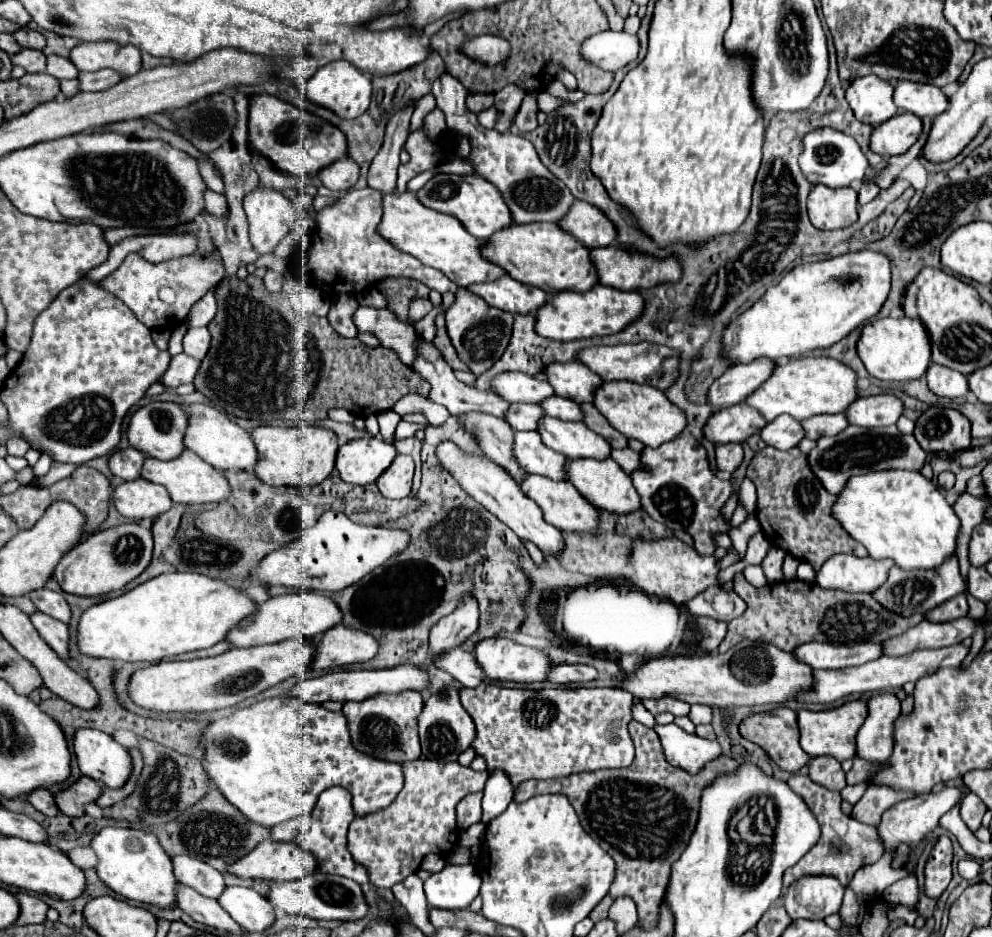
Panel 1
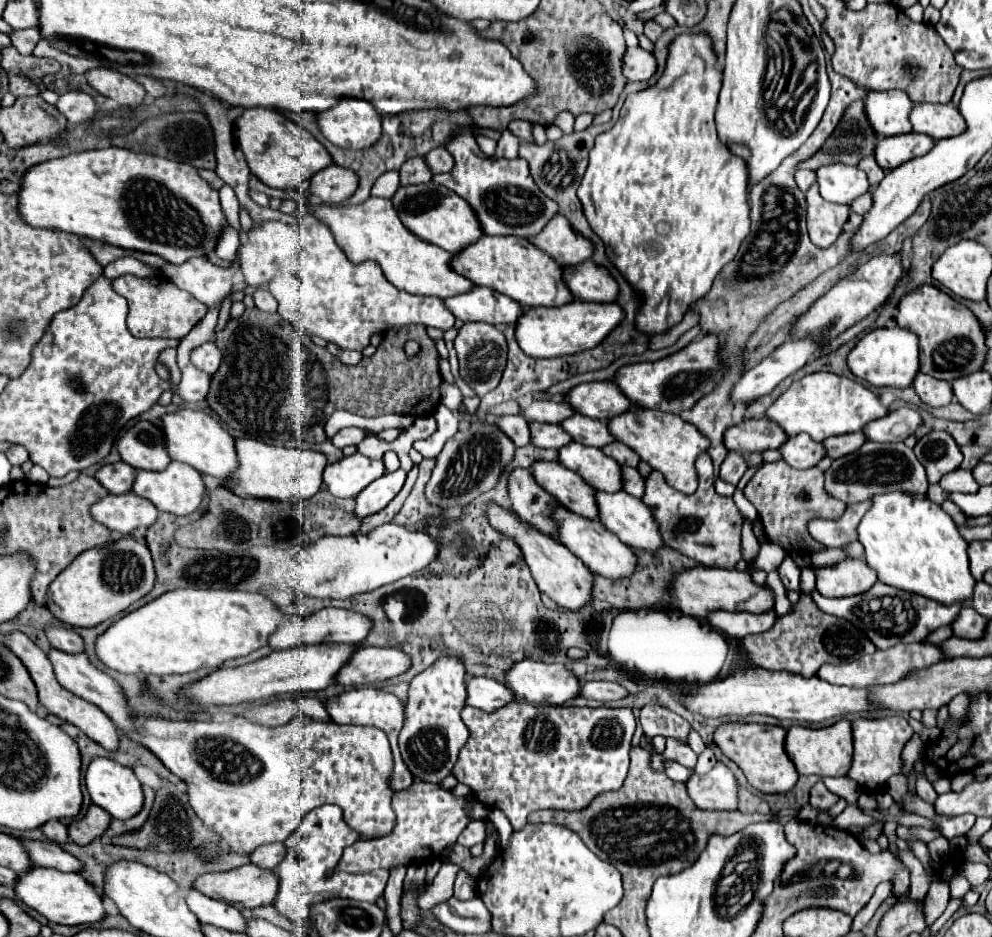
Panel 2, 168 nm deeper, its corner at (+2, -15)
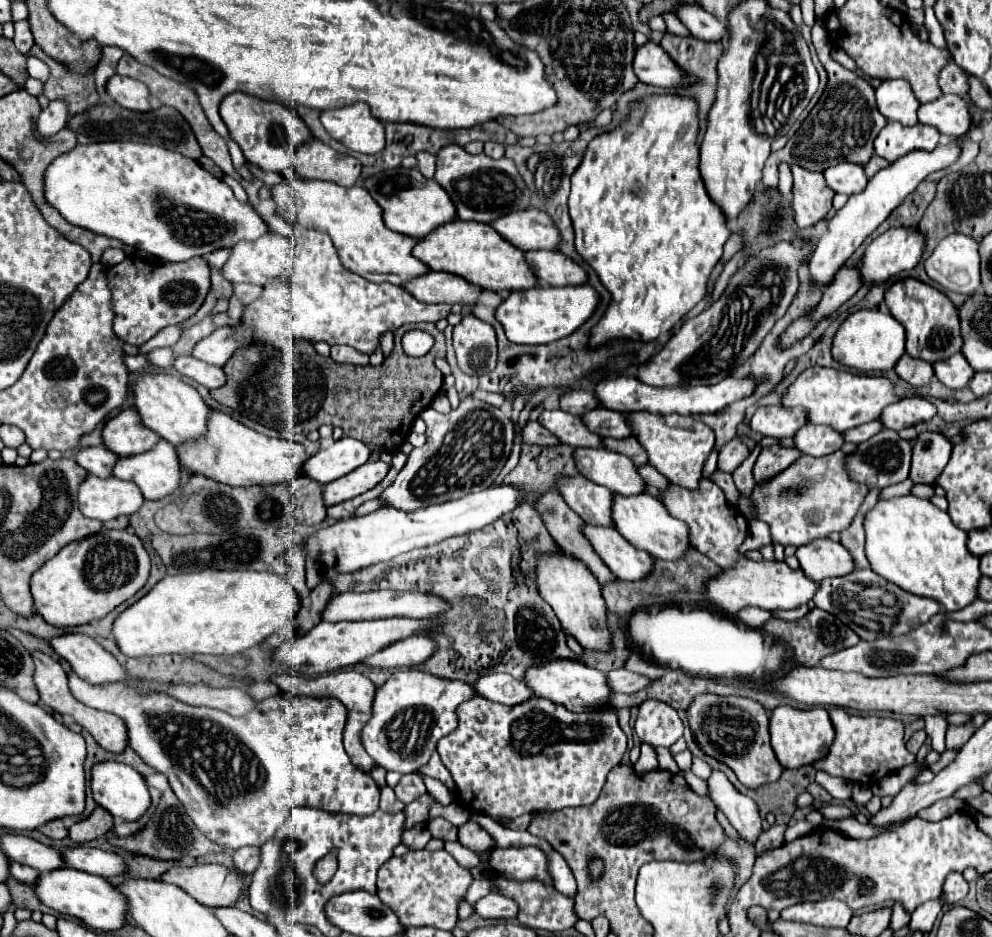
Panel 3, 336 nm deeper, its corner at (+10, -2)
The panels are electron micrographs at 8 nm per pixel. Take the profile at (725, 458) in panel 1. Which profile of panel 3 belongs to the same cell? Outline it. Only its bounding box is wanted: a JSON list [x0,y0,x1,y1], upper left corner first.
[718,438,750,474]

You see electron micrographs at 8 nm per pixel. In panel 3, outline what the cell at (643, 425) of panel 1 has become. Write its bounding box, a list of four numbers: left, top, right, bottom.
[628,412,714,490]

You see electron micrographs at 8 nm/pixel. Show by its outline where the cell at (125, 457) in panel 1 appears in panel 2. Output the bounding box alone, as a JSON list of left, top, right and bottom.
[96,461,136,495]

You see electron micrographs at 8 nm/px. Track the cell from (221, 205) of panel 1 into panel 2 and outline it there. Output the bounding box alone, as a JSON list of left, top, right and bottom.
[216,227,238,261]

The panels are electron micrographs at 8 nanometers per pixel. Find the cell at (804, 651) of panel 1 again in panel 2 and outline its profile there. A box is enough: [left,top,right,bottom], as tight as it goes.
[816,643,944,687]

